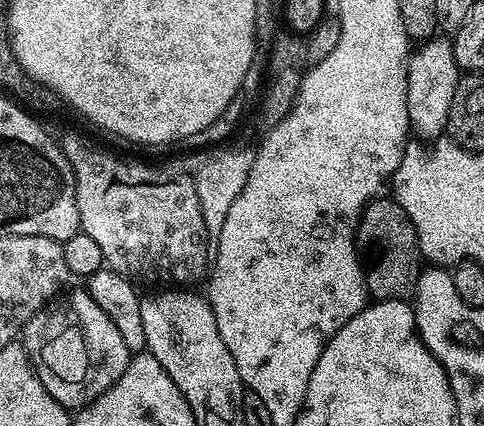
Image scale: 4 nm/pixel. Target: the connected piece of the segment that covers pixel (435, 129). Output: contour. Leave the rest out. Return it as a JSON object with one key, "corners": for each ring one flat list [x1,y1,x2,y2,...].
{"corners":[[431,36,418,51,409,55,406,64,406,103,410,129,422,138,437,139,446,129,449,106,456,92,460,71,454,55,454,43,446,36]]}

